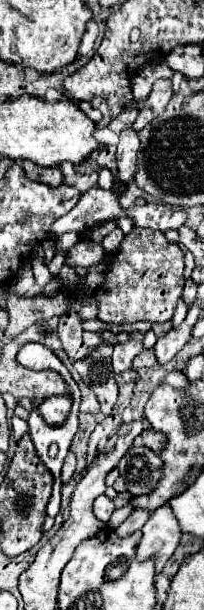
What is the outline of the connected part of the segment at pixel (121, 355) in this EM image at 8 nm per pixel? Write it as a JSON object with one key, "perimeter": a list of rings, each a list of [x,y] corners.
{"perimeter":[[[127,340],[127,342],[119,342],[115,344],[115,350],[113,350],[113,370],[117,374],[125,372],[131,368],[131,362],[133,358],[143,350],[143,342],[139,340]]]}

